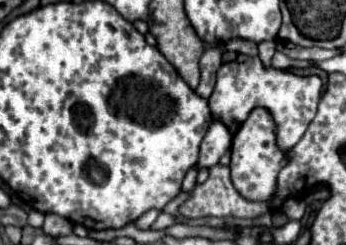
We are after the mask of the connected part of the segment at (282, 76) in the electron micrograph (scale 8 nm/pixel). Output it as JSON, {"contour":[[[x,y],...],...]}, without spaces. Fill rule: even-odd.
{"contour":[[[240,54],[234,62],[220,66],[218,80],[208,104],[216,120],[226,124],[228,128],[232,124],[242,124],[254,106],[268,108],[278,124],[278,134],[276,134],[278,146],[282,150],[290,150],[302,138],[302,134],[306,132],[308,124],[316,114],[320,86],[322,86],[322,80],[316,74],[296,76],[288,70],[264,68],[258,58],[252,58],[248,62],[248,56]]]}

